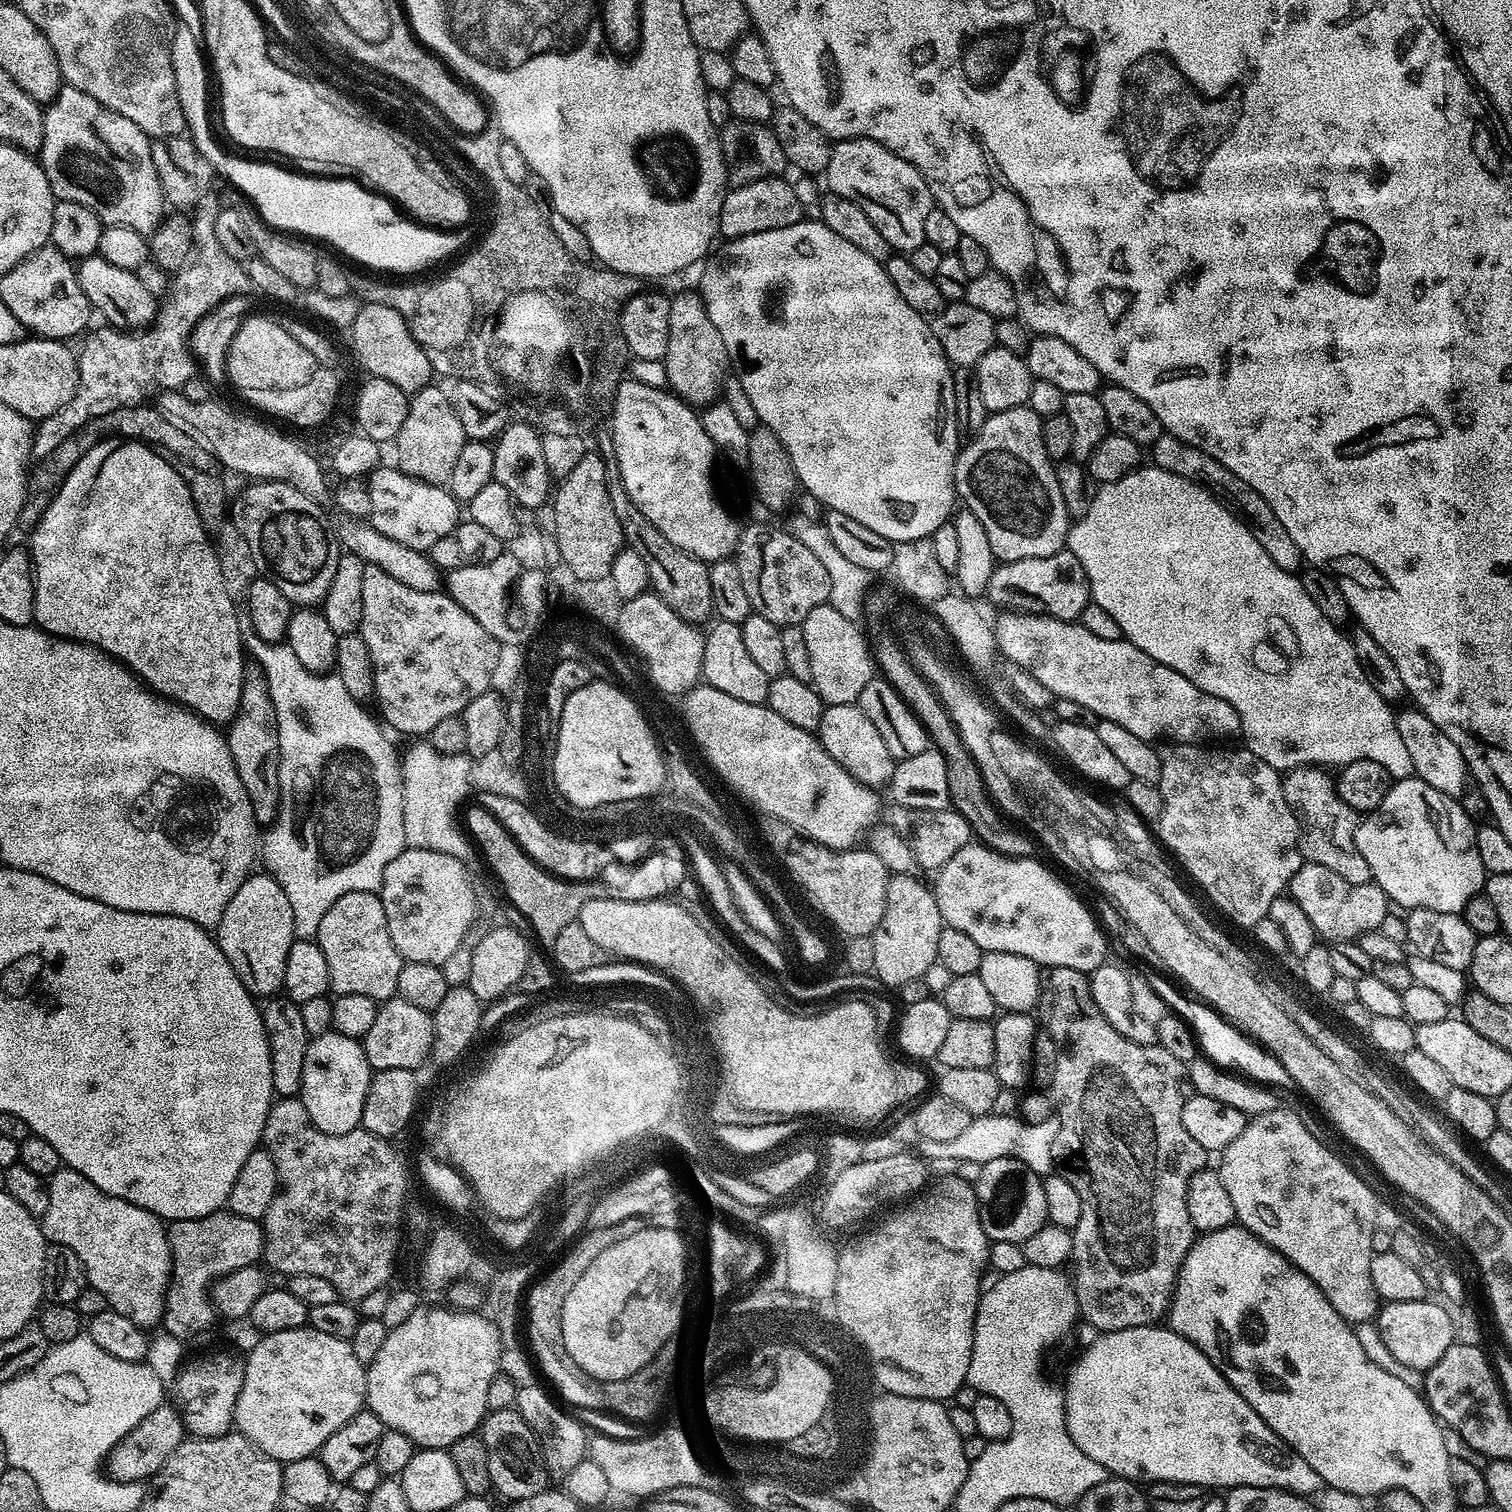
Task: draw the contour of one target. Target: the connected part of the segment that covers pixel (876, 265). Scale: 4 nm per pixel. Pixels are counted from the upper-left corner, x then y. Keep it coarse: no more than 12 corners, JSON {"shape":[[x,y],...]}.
{"shape":[[819,218],[698,291],[799,487],[896,544],[958,504],[954,368]]}

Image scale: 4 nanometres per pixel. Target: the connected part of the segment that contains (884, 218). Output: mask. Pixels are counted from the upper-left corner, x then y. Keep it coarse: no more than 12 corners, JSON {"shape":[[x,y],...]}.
{"shape":[[838,140],[827,191],[866,210],[897,253],[925,247],[934,201],[906,158]]}

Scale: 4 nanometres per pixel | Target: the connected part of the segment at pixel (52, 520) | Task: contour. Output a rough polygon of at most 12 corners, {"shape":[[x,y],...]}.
{"shape":[[104,438],[31,533],[34,624],[217,726],[237,601],[188,483]]}

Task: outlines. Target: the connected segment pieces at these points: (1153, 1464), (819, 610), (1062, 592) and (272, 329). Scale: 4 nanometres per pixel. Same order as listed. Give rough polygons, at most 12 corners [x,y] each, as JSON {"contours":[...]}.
{"contours":[[[1156,1324],[1097,1335],[1070,1438],[1137,1482],[1320,1475],[1210,1358]],[[831,603],[802,627],[812,687],[825,705],[856,704],[874,679],[857,621]],[[1065,550],[997,563],[986,596],[1076,622],[1092,591]],[[249,315],[230,342],[241,393],[305,385],[318,365],[279,319]]]}

